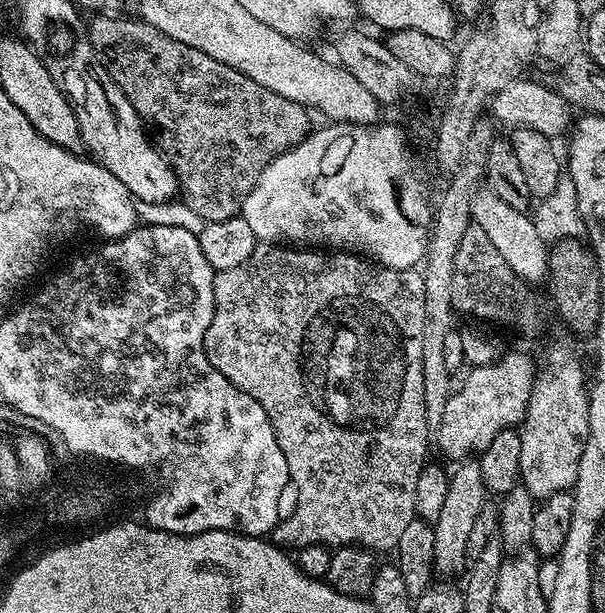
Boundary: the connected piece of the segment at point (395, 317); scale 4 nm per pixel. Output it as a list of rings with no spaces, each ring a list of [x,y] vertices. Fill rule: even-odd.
[[[259,242],[254,248],[254,252],[248,257],[248,261],[244,261],[240,265],[236,265],[232,269],[224,269],[223,271],[214,272],[214,284],[212,285],[212,293],[214,294],[214,312],[212,313],[212,321],[208,324],[208,333],[204,333],[204,349],[206,350],[208,361],[216,368],[231,385],[236,389],[242,390],[250,397],[254,397],[256,401],[263,406],[266,411],[271,427],[274,431],[274,437],[278,441],[278,446],[286,465],[288,465],[288,473],[290,474],[289,482],[296,485],[296,490],[300,493],[300,501],[296,501],[296,515],[288,517],[284,521],[278,522],[272,532],[273,542],[277,543],[279,547],[288,549],[294,543],[294,535],[298,535],[298,531],[302,531],[302,535],[314,535],[314,539],[320,540],[320,545],[331,549],[339,547],[364,547],[368,551],[381,553],[381,551],[388,551],[388,553],[395,550],[395,544],[398,544],[400,537],[403,536],[405,525],[411,522],[416,517],[416,481],[420,481],[420,473],[423,467],[428,462],[426,456],[426,446],[431,446],[432,443],[432,429],[426,424],[425,419],[425,405],[424,405],[424,374],[421,373],[421,341],[423,340],[424,328],[424,281],[423,272],[418,269],[411,269],[409,271],[394,271],[390,267],[379,267],[370,261],[363,261],[357,255],[351,255],[349,252],[335,252],[323,251],[320,249],[295,249],[290,245],[279,245],[276,243]],[[290,527],[294,527],[294,535],[282,535],[282,531],[290,531]]]

